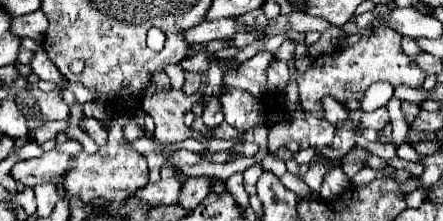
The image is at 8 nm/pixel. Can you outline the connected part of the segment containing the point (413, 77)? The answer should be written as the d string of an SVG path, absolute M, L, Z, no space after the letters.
M379 27L373 31L373 39L361 37L359 43L335 49L333 53L319 55L311 69L305 75L297 75L299 83L299 103L305 111L317 111L317 117L323 117L321 113L321 99L325 95L331 95L339 103L347 101L359 101L363 93L369 89L371 83L387 81L393 87L397 85L409 85L409 87L423 87L425 71L401 49L401 33L393 31L391 27Z

